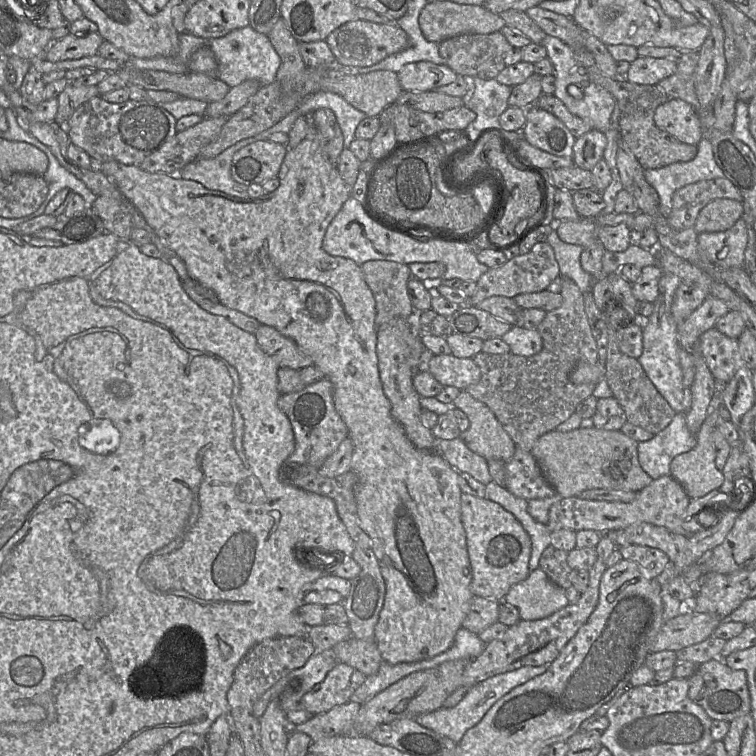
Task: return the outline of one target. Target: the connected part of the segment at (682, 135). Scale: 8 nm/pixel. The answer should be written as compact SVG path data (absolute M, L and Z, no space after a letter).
M671 98L661 104L654 114L655 124L680 142L698 145L705 137L701 119L687 102Z

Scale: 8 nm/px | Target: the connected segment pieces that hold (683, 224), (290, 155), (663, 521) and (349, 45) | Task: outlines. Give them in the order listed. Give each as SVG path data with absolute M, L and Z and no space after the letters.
M726 177L689 184L674 193L668 221L677 230L694 228L700 211L721 198L743 201L739 189Z
M318 131L310 132L306 138L293 149L288 149L281 164L278 179L279 187L268 194L257 198L240 198L221 191L209 190L199 182L184 180L177 175L165 173L150 173L138 166L125 165L116 160L104 161L95 164L95 168L108 177L121 191L121 193L135 206L145 218L153 231L167 243L178 257L184 262L190 277L205 288L213 291L218 301L224 306L235 309L259 321L261 325L275 328L283 336L293 340L301 352L309 356L316 366L334 387L334 406L346 424L349 438L354 445L351 460L351 470L357 475L355 497L360 527L371 538L373 551L386 583L384 605L375 627L375 639L382 659L389 664L411 663L431 659L448 649L455 640L457 631L469 612L472 599L470 585L472 581L472 568L467 550L466 532L461 519L461 495L459 486L459 472L456 471L446 459L438 452L417 448L406 436L402 426L391 415L391 404L384 394L378 369L377 329L375 325L376 301L372 291L364 280L361 267L353 260L331 256L322 248L322 241L332 219L340 211L343 204L351 196L348 188L322 147L322 137Z
M666 475L653 480L648 486L636 494L633 501L609 502L581 499L580 497L562 498L554 503L549 510L547 528L550 531L570 529L574 531L595 530L600 534L627 528L640 523L650 523L667 528L673 533L690 537L682 527L684 513L690 498L682 485L672 476Z
M361 19L347 22L335 29L326 42L336 58L336 67L340 69L372 66L409 46L408 35L398 23L378 24Z

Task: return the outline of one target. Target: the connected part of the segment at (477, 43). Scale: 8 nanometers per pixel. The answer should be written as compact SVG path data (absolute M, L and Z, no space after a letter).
M501 31L490 34L463 34L439 44L439 54L459 76L496 79L505 68L522 60L522 49L511 45Z

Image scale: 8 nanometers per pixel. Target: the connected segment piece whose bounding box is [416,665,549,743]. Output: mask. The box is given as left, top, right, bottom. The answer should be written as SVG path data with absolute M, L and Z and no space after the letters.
M549 665L523 666L512 671L492 676L470 688L468 693L456 706L452 708L441 707L435 711L420 715L416 718L416 722L458 743L463 738L466 731L478 724L488 710L501 697L510 692L513 688L545 673L548 668Z

